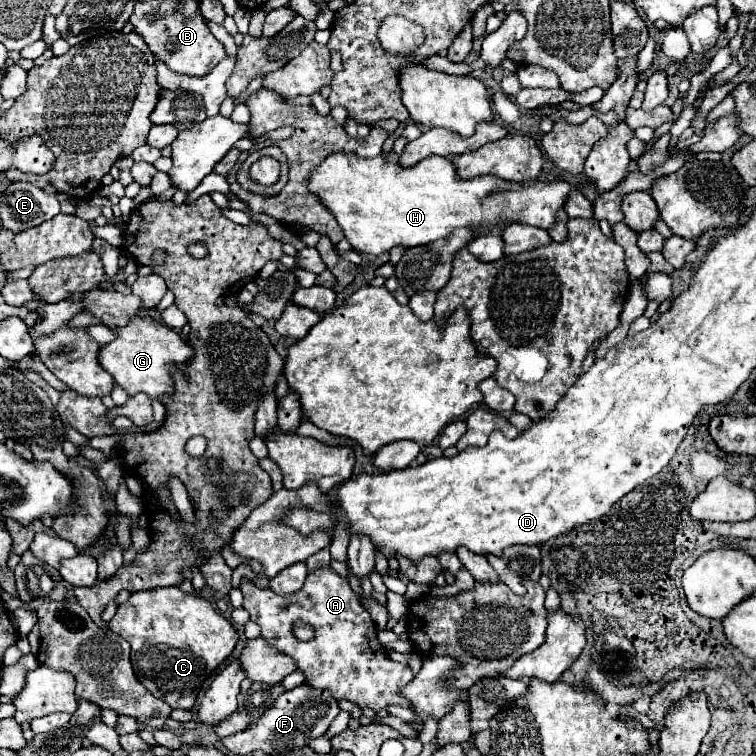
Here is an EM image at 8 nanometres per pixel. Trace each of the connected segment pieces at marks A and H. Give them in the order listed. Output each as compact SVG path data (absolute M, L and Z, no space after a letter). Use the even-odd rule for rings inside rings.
M332 569L310 571L304 587L292 595L276 595L272 589L258 589L250 581L242 581L240 591L244 593L242 607L250 613L250 621L262 627L262 639L296 661L296 669L306 677L306 685L328 689L334 699L348 699L360 707L386 709L400 705L412 709L412 703L400 693L412 681L412 669L388 659L386 649L376 637L376 625L370 613L338 573ZM296 621L308 623L314 629L314 639L296 639Z
M334 153L322 161L322 165L310 177L310 191L316 193L326 207L336 215L338 225L344 229L346 239L358 251L370 255L382 255L392 247L400 245L404 249L428 245L436 239L446 239L454 229L470 229L476 237L488 235L494 227L506 227L510 223L526 223L540 229L550 229L556 223L556 213L564 209L564 203L572 191L578 191L578 183L568 181L532 181L532 183L514 183L504 181L496 175L480 175L472 179L462 179L446 157L426 157L412 169L400 169L396 165L396 153L390 155L388 163L384 157L360 159L356 155Z

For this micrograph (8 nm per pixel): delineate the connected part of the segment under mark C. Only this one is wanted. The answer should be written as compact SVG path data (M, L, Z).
M156 587L148 591L134 591L126 603L122 603L110 621L110 629L124 637L132 647L132 665L138 681L156 697L166 701L172 709L192 709L196 703L196 695L202 689L206 677L210 677L220 663L224 663L236 643L238 633L234 631L232 623L222 617L204 597L182 593L178 587Z

